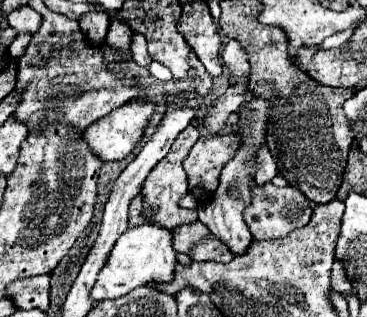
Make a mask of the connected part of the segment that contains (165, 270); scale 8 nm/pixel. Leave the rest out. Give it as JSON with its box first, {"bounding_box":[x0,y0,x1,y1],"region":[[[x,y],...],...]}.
{"bounding_box":[94,224,176,300],"region":[[[150,224],[128,228],[116,240],[104,268],[98,274],[98,280],[94,284],[94,300],[118,298],[138,286],[146,286],[152,282],[156,284],[168,282],[172,280],[174,266],[176,266],[176,250],[172,248],[172,234],[168,230],[160,230]]]}

